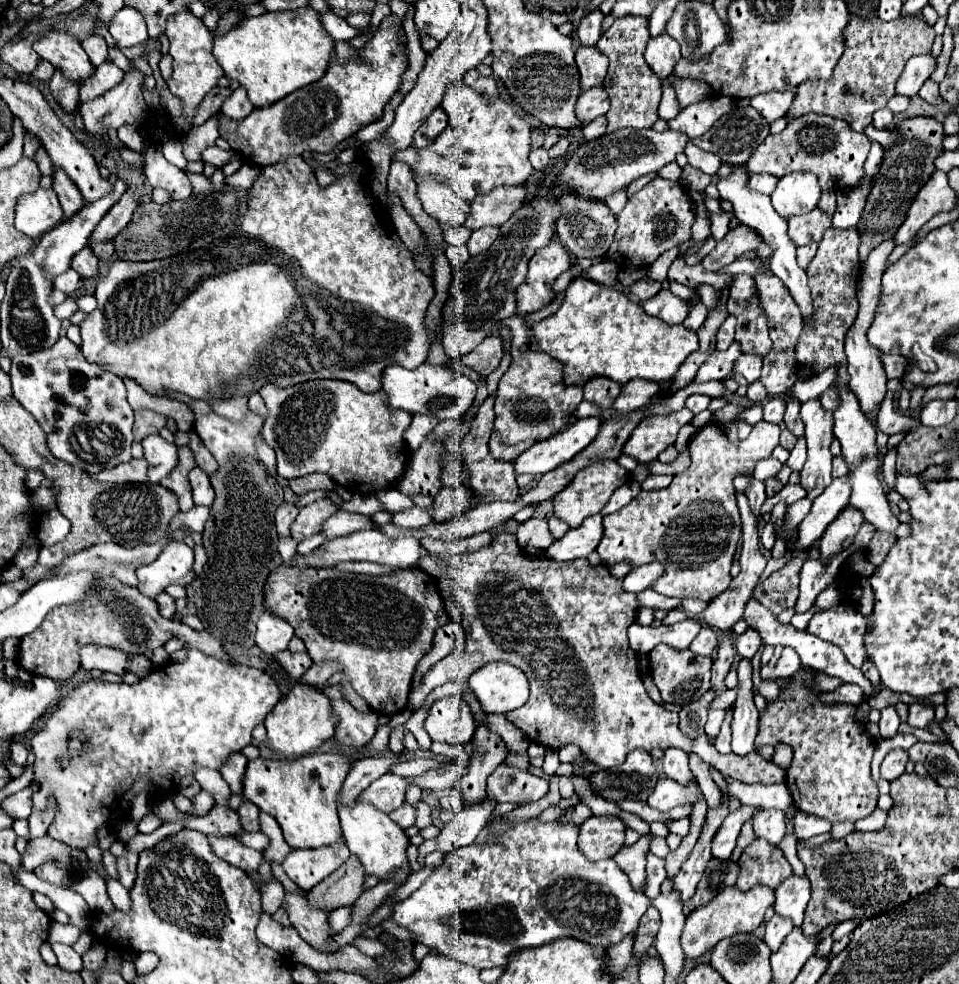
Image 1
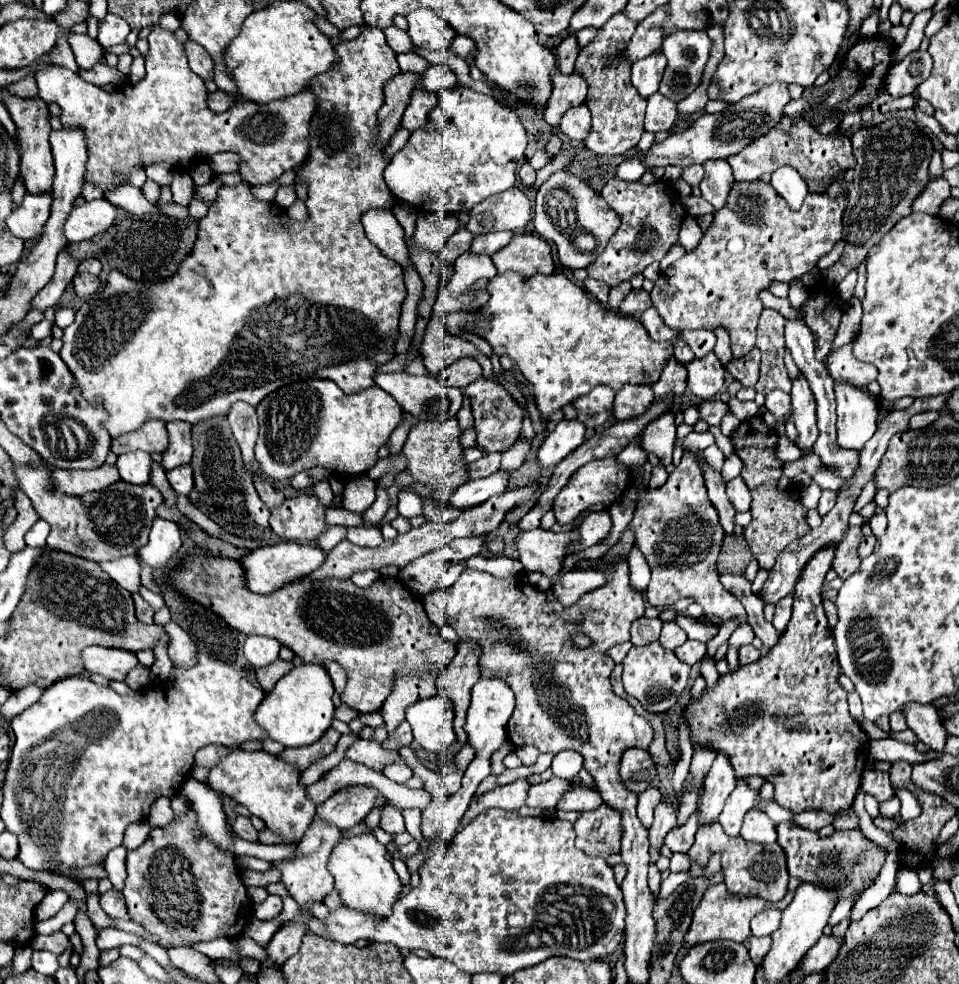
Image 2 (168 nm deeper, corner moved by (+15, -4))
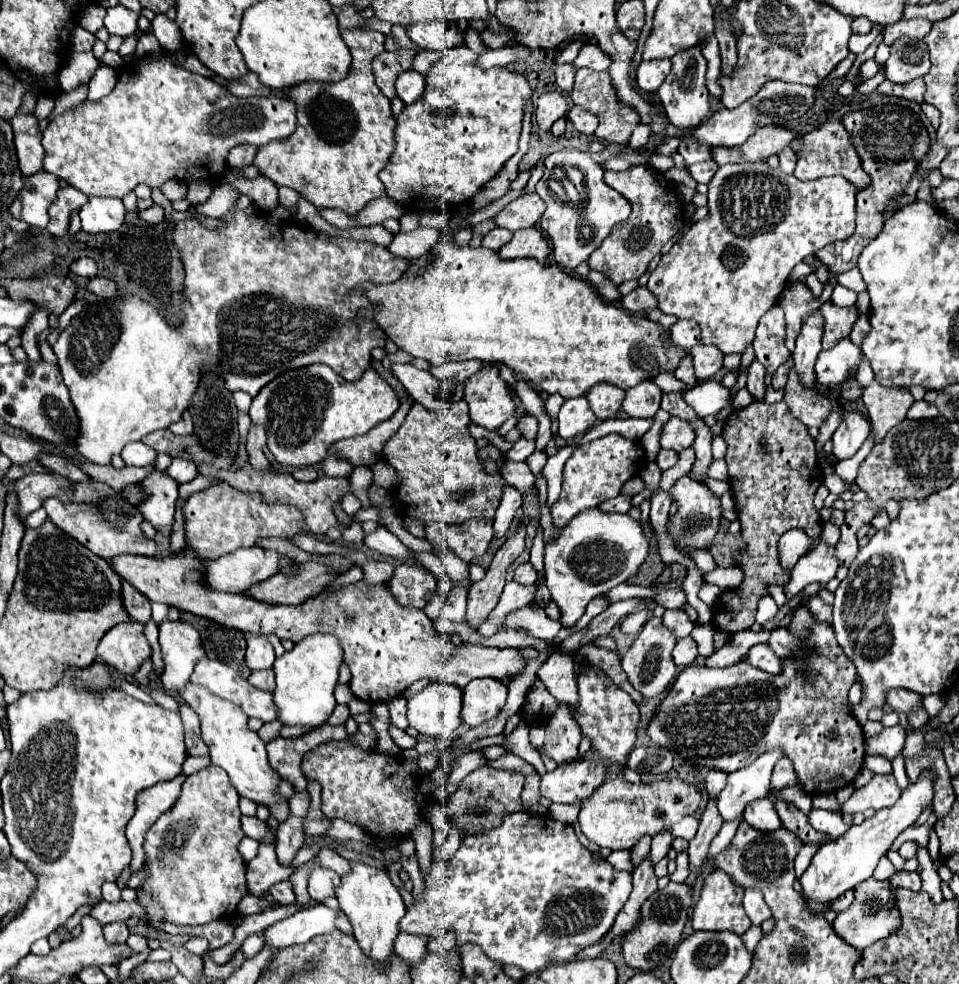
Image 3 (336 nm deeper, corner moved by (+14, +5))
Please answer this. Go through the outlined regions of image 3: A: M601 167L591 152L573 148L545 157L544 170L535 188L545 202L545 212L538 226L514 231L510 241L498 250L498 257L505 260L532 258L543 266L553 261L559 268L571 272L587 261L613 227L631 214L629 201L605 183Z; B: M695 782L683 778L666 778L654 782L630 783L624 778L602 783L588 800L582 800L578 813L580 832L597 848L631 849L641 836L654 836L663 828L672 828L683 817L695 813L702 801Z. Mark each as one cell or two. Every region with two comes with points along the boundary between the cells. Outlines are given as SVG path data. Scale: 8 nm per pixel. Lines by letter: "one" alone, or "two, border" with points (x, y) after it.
A: two, border (538, 226), (549, 241), (551, 248), (550, 258), (552, 260)
B: one

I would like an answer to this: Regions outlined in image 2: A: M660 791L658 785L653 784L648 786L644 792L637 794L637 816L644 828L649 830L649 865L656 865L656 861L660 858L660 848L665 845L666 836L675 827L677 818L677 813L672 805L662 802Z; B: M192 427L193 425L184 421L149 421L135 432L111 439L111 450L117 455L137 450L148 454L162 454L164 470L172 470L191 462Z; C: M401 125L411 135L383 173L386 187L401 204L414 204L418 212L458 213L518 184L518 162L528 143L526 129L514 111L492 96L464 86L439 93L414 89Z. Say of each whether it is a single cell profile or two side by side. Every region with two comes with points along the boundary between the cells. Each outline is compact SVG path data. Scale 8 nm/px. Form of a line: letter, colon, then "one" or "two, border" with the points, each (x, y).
A: two, border (662, 802), (654, 809), (649, 829)
B: two, border (166, 423), (168, 448), (162, 454)
C: two, border (437, 93), (435, 104), (427, 112), (423, 124), (410, 132)

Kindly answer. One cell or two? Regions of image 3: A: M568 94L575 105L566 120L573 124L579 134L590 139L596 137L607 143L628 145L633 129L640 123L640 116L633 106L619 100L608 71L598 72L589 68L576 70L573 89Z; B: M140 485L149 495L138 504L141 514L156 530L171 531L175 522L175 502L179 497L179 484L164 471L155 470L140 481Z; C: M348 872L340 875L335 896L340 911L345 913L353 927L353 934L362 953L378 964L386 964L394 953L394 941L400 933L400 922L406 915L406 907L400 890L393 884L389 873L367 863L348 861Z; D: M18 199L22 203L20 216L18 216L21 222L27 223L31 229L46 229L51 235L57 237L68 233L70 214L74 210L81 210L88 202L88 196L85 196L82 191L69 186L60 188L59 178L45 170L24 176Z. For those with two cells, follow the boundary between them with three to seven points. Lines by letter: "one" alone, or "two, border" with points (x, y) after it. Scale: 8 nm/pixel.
A: two, border (575, 105), (577, 104), (588, 110), (597, 119), (594, 136)
B: one
C: one
D: two, border (59, 187), (56, 192), (56, 198), (48, 209), (49, 219), (46, 228)

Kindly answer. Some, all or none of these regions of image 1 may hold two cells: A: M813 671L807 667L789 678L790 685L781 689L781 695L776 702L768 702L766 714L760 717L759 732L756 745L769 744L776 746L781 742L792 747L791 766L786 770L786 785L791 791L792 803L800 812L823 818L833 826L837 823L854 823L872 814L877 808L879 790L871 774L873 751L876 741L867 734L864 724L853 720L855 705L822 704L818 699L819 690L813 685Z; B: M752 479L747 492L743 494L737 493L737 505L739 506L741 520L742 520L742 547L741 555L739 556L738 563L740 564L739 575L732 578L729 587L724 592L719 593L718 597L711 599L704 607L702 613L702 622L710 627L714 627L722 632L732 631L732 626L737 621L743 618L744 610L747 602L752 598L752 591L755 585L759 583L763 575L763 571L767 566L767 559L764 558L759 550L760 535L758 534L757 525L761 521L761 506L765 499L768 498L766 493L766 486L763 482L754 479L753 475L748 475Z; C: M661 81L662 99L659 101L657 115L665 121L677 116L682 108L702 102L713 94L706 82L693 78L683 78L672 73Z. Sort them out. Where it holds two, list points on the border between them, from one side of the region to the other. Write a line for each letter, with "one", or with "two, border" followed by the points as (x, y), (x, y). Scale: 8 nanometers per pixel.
A: one
B: two, border (745, 493), (750, 512), (758, 521)
C: two, border (664, 79), (674, 89), (676, 99), (681, 108)

